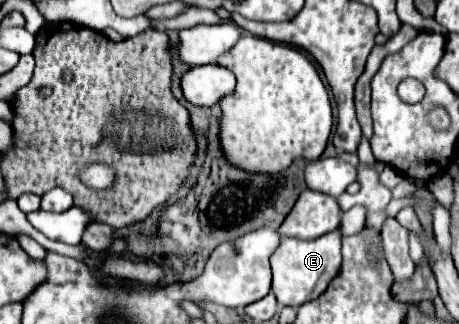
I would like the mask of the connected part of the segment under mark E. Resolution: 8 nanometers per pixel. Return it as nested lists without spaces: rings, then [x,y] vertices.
[[[328,232],[316,240],[298,240],[298,238],[282,238],[276,252],[270,256],[272,264],[272,292],[280,306],[298,308],[304,302],[318,298],[332,278],[340,272],[342,254],[340,254],[340,232]]]

